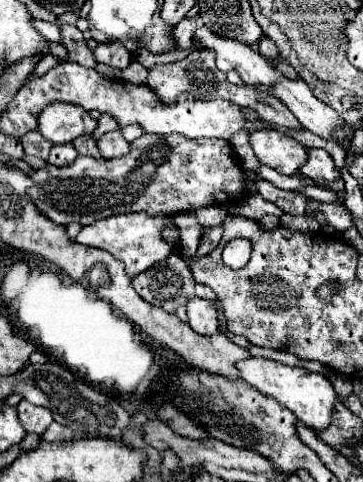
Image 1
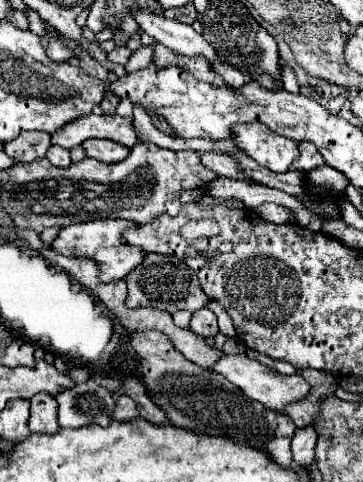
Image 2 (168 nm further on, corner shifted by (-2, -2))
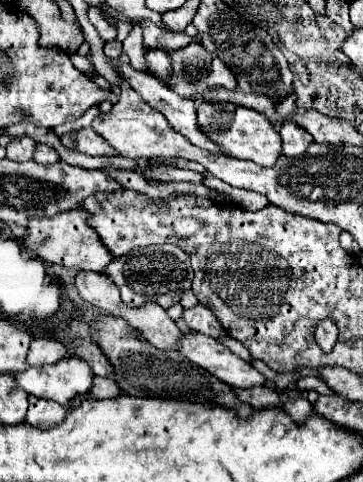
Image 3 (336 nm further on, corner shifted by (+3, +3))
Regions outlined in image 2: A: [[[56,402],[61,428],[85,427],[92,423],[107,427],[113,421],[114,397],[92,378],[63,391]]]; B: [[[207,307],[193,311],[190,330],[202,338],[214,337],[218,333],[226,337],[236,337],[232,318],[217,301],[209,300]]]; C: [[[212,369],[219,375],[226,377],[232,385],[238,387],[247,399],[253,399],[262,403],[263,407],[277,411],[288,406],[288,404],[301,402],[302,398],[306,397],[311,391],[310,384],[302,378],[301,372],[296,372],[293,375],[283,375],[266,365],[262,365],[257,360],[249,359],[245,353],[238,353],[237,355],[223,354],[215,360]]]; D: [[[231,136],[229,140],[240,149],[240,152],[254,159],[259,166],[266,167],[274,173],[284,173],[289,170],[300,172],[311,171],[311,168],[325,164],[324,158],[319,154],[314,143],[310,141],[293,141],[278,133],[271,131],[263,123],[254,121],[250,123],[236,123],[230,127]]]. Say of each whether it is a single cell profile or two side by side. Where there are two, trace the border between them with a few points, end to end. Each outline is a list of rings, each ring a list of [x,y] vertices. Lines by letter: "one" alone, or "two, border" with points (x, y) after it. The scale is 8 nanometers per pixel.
A: one
B: two, border (207, 305), (216, 316), (219, 332)
C: one
D: two, border (297, 142), (298, 155), (291, 164), (291, 169)

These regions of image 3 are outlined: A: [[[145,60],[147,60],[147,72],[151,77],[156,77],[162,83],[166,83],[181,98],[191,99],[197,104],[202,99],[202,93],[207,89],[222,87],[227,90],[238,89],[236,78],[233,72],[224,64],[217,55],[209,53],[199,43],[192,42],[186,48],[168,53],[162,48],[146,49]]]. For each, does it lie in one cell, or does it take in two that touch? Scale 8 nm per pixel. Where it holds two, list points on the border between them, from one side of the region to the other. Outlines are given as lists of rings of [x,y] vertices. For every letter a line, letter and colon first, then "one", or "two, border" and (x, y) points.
A: two, border (170, 53), (172, 70), (167, 83)

